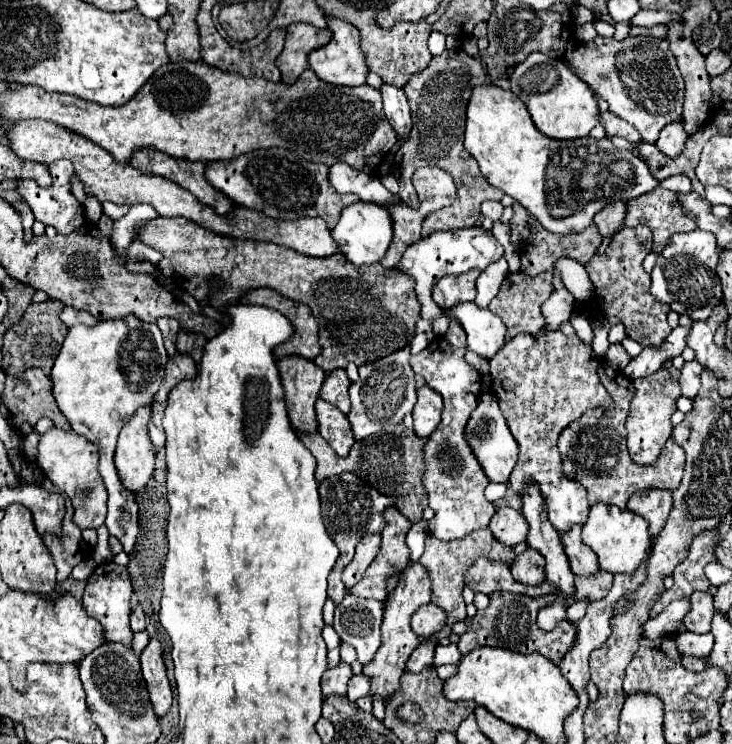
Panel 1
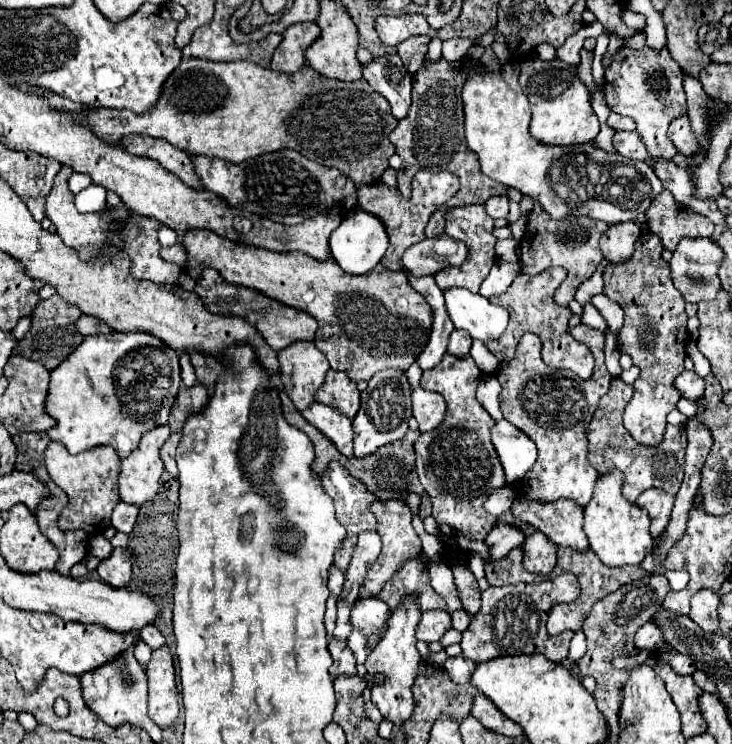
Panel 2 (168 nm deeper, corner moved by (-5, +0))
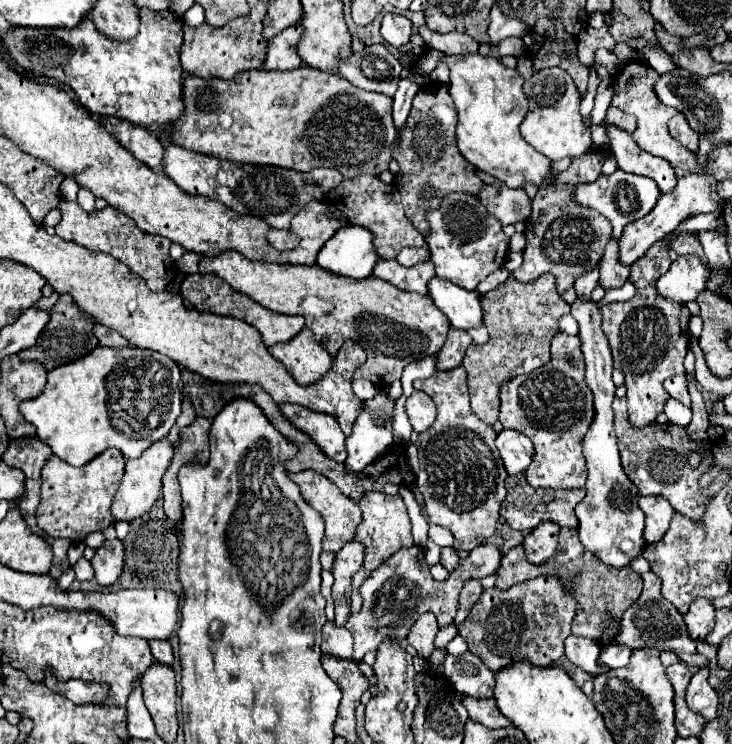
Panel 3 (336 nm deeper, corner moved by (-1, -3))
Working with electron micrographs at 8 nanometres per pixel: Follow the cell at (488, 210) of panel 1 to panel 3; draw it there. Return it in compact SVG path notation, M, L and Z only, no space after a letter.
M484 186L478 194L480 202L486 206L486 210L500 220L502 224L516 224L530 216L530 198L524 190L512 190L512 188L494 188Z

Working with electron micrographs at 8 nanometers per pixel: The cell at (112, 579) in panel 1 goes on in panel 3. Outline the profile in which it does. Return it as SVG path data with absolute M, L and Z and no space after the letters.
M120 540L104 542L90 560L100 586L112 586L124 568L124 548Z

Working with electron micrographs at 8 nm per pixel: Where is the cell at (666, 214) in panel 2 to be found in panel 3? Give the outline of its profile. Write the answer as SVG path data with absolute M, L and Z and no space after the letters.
M682 232L678 234L672 242L670 248L676 250L676 254L696 254L700 258L704 258L704 250L700 240L694 236L694 232Z

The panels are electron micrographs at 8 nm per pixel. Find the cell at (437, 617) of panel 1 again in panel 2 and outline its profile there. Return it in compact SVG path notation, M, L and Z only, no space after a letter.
M438 609L424 611L422 613L422 619L420 619L418 627L416 627L416 639L426 641L426 643L438 641L450 627L452 627L450 613L438 611Z

